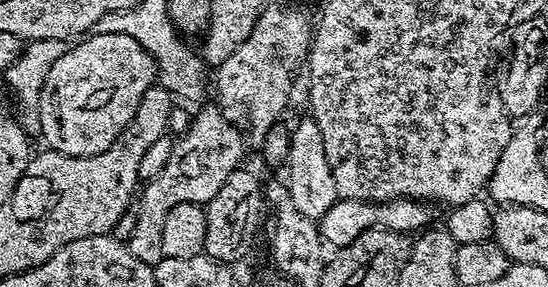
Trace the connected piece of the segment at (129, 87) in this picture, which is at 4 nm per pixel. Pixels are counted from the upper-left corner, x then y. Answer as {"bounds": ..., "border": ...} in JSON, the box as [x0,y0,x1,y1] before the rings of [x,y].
{"bounds":[36,32,156,156],"border":[[[101,32],[79,39],[52,67],[36,107],[38,124],[46,139],[45,147],[65,156],[95,156],[108,150],[130,124],[130,119],[155,80],[156,60],[136,38]]]}

